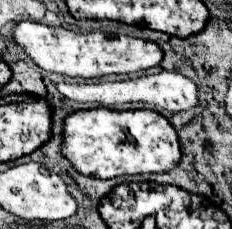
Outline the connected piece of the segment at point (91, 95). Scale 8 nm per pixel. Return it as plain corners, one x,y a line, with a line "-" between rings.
160,72
152,76
140,76
134,80
122,80
122,82
80,82
80,84
56,84
58,92
76,102
94,102
98,106
118,106
118,104
150,104
156,108
164,108
168,112
182,112
188,108
194,108
198,104
198,90
196,84
178,74
178,72

